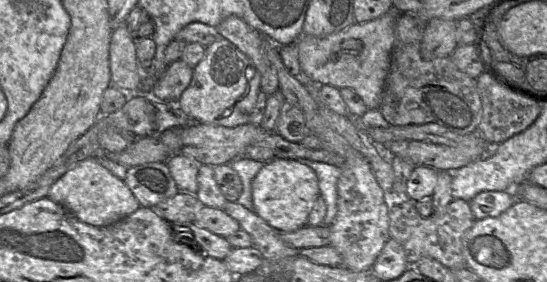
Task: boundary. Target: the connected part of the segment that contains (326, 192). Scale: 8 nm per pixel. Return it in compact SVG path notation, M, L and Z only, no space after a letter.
M297 159L300 163L310 167L317 175L320 196L326 204L326 215L324 225L330 226L336 218L338 211L337 183L341 175L341 168L323 162L304 161Z

